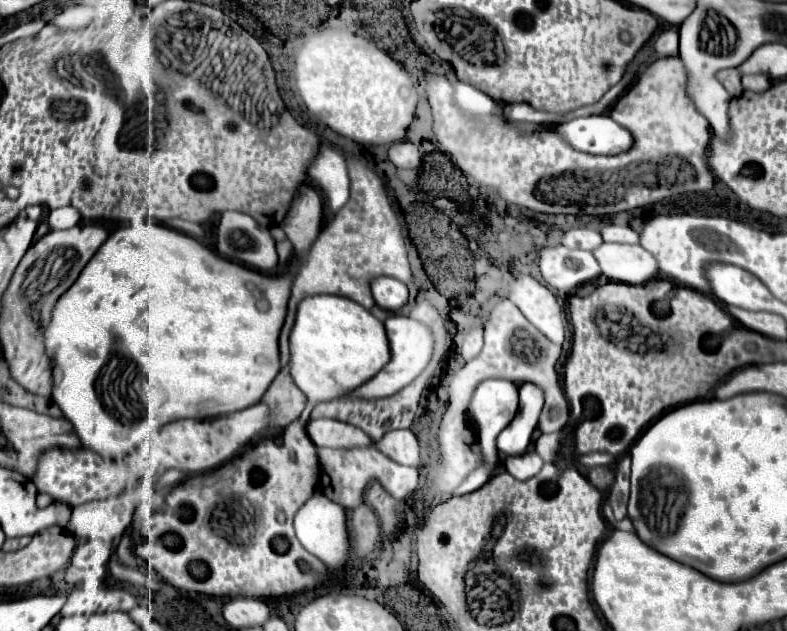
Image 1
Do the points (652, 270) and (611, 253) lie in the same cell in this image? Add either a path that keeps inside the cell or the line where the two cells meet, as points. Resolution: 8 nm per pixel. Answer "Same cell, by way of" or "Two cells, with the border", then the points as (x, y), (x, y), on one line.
Same cell, by way of (632, 265)

